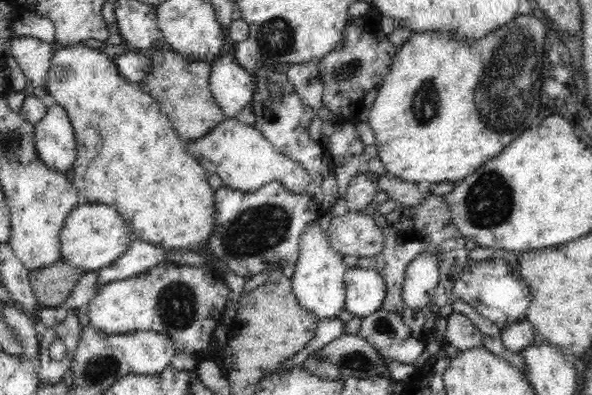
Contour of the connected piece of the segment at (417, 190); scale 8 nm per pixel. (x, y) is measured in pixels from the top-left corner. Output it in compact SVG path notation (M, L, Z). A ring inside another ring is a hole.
M369 170L363 173L371 178L371 182L377 186L377 191L387 192L389 198L403 206L417 205L427 197L427 192L431 192L423 186L400 180L395 176L383 176L381 179L376 180Z

